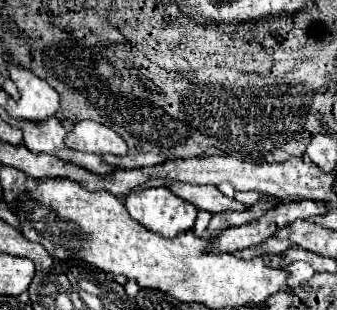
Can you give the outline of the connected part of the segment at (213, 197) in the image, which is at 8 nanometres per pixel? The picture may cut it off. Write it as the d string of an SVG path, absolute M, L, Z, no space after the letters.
M165 180L165 186L179 198L191 202L195 208L207 210L213 214L247 208L245 204L223 196L215 186L197 186L197 184L183 184L183 182L171 182L171 180Z

